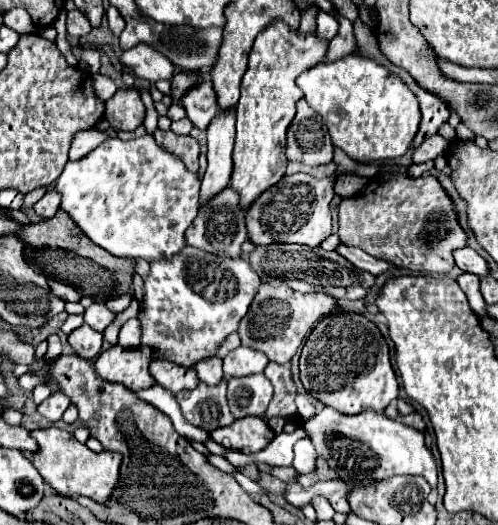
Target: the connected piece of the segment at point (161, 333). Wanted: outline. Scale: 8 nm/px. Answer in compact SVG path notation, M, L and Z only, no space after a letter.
M190 245L172 259L152 261L150 273L144 277L144 297L138 313L142 345L158 351L156 359L172 361L186 369L214 357L226 337L238 331L238 323L260 283L258 273L242 257L226 259Z

